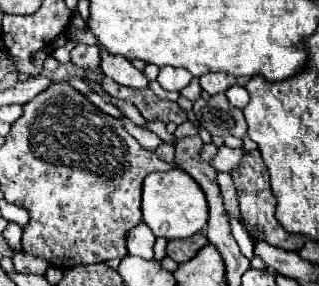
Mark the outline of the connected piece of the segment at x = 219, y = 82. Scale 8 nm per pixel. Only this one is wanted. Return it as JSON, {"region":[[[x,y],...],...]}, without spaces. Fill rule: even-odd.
{"region":[[[210,72],[210,74],[204,74],[200,76],[200,86],[202,90],[206,90],[208,94],[218,94],[218,92],[224,92],[228,90],[230,86],[236,84],[236,78],[230,76],[230,74],[224,74],[224,72]]]}

